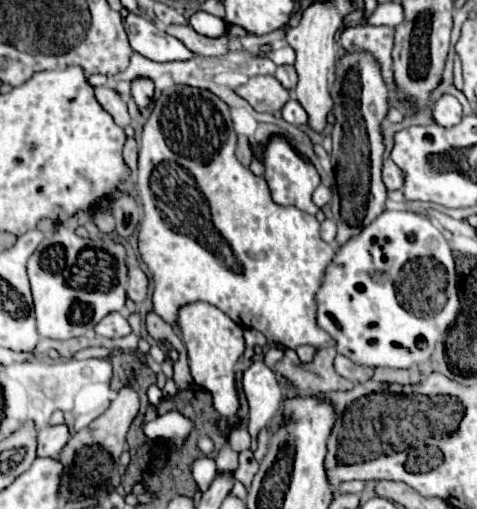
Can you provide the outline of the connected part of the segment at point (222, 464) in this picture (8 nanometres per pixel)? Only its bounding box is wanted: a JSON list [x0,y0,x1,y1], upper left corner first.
[216,446,238,474]

